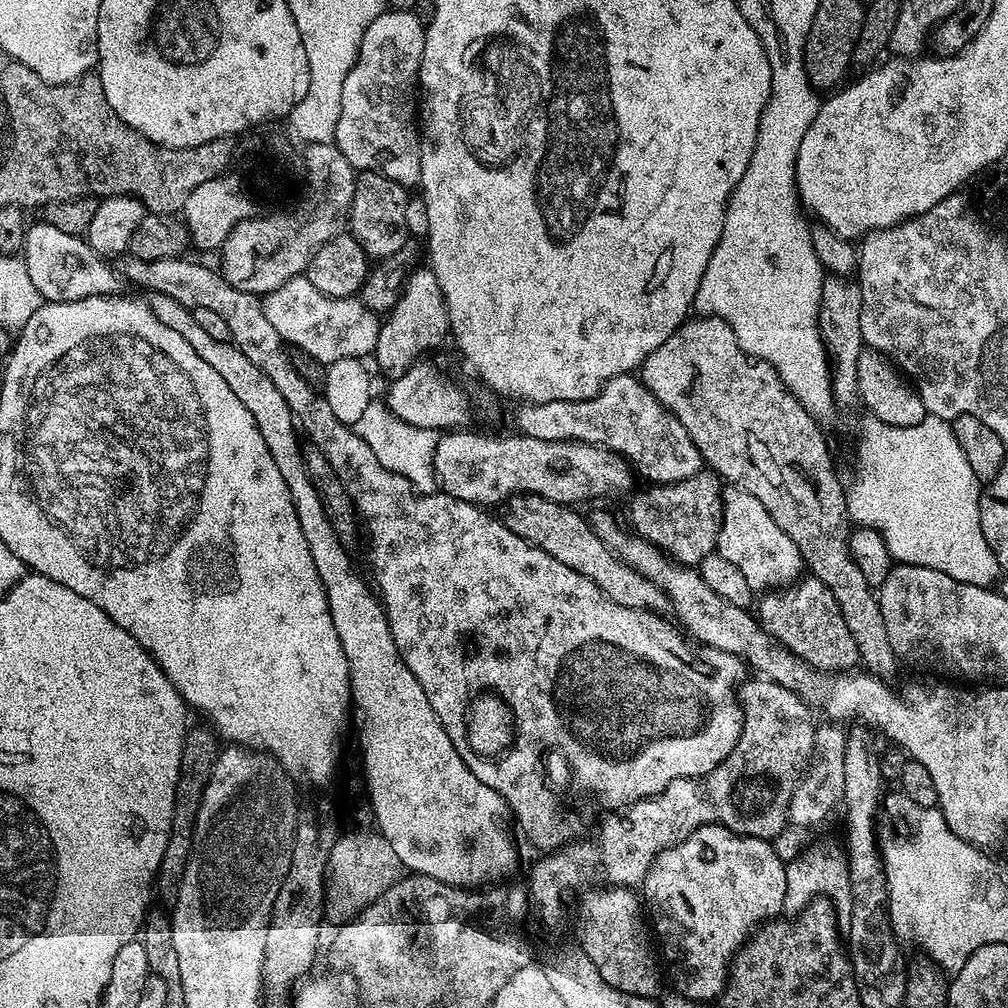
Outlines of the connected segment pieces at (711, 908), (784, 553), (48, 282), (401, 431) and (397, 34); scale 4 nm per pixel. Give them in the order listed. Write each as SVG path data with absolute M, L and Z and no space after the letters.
M707 824L698 830L694 830L685 840L678 842L673 848L667 848L665 852L657 852L656 861L648 868L648 873L642 885L643 899L648 899L648 906L646 902L646 912L649 916L652 915L653 924L650 928L654 933L655 939L660 939L660 950L658 952L661 956L664 955L664 962L662 964L665 968L668 967L668 976L672 979L675 995L684 996L688 1002L694 1000L712 1000L723 996L724 986L728 979L728 970L732 962L733 956L740 951L745 940L749 939L761 926L777 919L784 912L784 899L786 898L786 872L785 861L780 861L778 853L772 849L773 845L766 840L759 840L753 836L737 836L728 828L721 827L720 824Z
M731 486L724 488L724 521L716 539L716 552L736 566L754 590L787 588L801 579L806 568L798 546L790 542L785 532L778 530L778 522L766 514L766 506L762 506L754 494Z
M43 220L32 223L25 229L22 259L27 266L32 284L41 299L49 303L80 301L88 297L113 296L121 293L123 279L117 271L97 255L83 237L65 234L56 226Z
M372 400L355 424L354 430L370 446L382 466L406 478L420 495L433 495L437 491L433 454L439 437L433 429L412 427L393 415L388 410L387 403Z
M385 10L378 18L374 18L374 22L370 22L370 26L366 26L358 58L350 74L346 74L346 82L342 86L342 106L334 141L338 151L355 170L377 172L405 186L420 183L422 136L418 124L416 128L416 92L418 96L425 27L425 21L412 10Z

